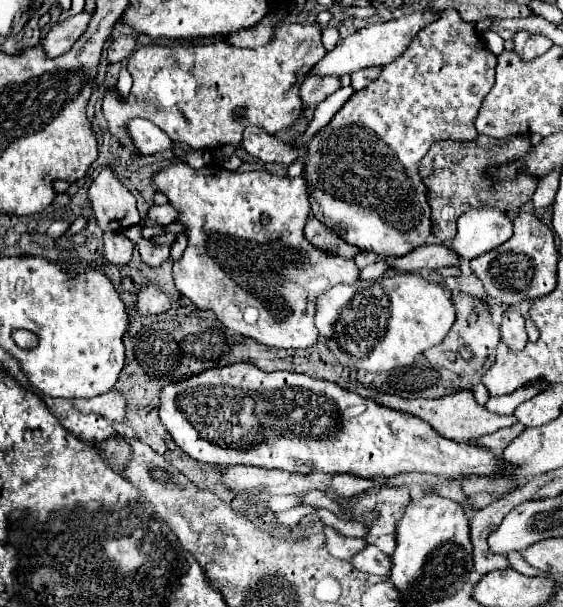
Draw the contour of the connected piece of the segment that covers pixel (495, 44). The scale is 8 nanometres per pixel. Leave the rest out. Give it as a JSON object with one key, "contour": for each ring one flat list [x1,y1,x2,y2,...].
{"contour":[[489,31,482,36,482,39,486,40,486,47,496,56,504,50,504,40,497,33]]}

